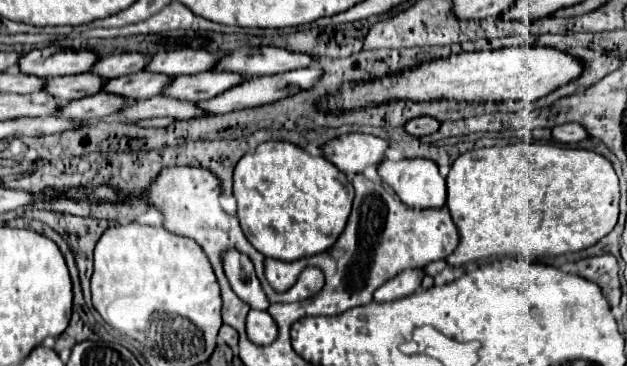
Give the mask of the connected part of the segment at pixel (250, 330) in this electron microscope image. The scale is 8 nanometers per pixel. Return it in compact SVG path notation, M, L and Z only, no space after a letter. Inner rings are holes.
M250 309L248 317L246 317L246 335L256 345L268 345L278 335L276 321L266 311Z

